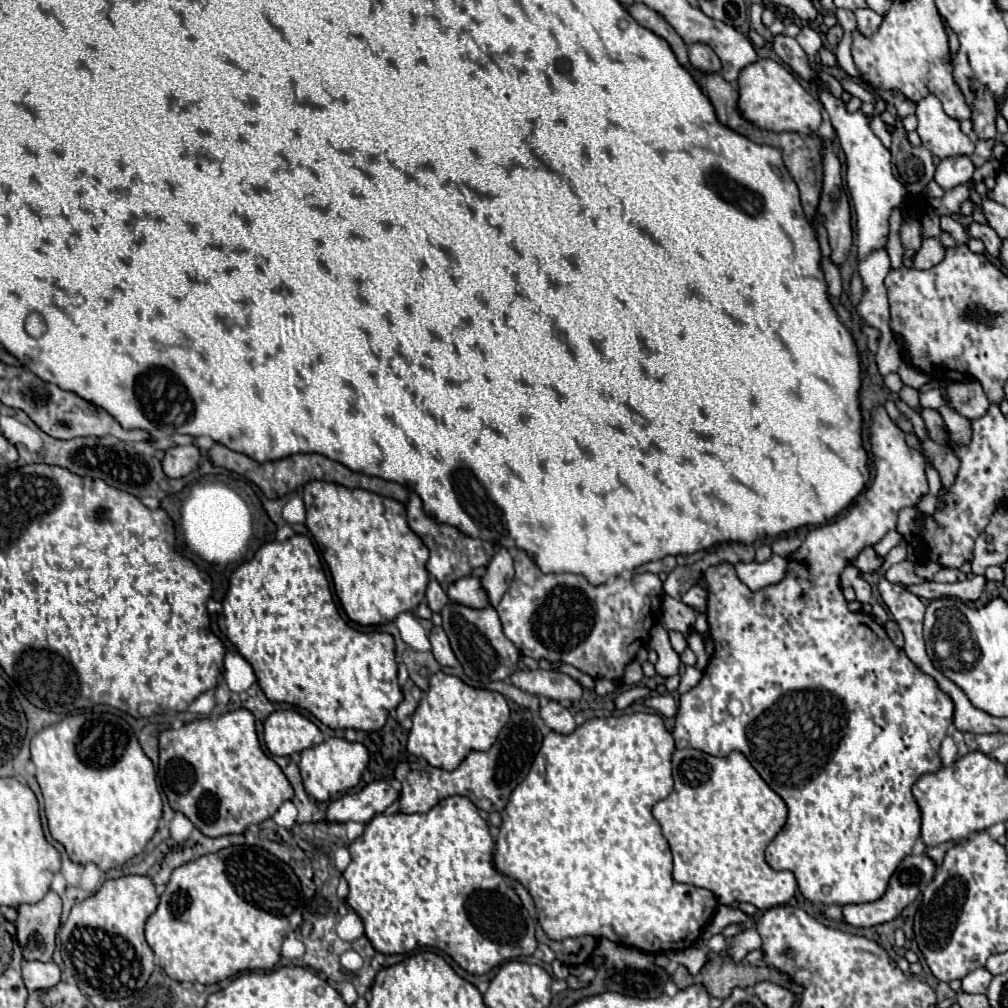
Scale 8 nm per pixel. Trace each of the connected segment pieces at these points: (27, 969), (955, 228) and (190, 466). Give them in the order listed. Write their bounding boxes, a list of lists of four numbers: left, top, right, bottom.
[[22,961,60,991],[940,215,968,245],[162,445,200,479]]

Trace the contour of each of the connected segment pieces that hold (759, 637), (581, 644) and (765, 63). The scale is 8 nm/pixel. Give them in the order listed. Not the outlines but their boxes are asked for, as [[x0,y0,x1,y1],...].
[[674,407,954,905],[496,551,662,681],[738,59,822,133]]

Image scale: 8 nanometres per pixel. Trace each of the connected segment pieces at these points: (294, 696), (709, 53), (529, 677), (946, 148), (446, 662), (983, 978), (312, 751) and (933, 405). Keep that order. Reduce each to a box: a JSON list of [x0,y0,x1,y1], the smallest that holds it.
[[220,535,402,731],[688,43,722,73],[512,671,582,703],[916,95,976,159],[430,627,458,667],[962,967,992,995],[298,737,370,803],[920,389,950,411]]

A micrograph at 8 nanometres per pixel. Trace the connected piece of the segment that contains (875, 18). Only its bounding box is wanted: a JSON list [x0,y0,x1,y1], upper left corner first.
[854,7,882,35]

